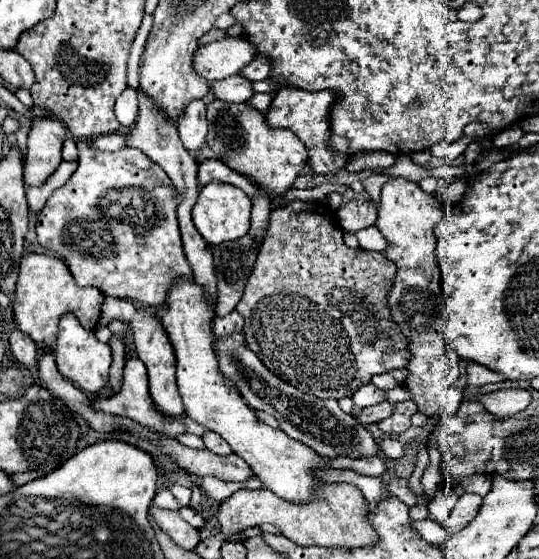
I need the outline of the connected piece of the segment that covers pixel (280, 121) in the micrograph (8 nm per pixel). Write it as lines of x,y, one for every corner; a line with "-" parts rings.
282,87
274,95
272,105
266,111
266,123
270,127
290,129
306,145
306,149
308,149
308,163
310,163
310,167
312,167
312,171
316,175
336,173
348,161
348,157
342,157
342,155
338,155
338,153
328,149
328,139
330,139
330,119
328,119
328,113
330,113
330,107
332,107
334,101
336,101
336,95
330,93
330,91
310,93
310,91
302,91
302,89
294,89
294,87

